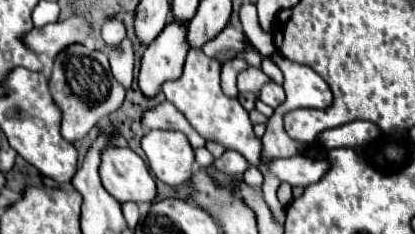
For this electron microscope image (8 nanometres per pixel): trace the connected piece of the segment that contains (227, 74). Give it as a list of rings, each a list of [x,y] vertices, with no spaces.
[[[237,56],[237,58],[233,58],[233,60],[229,60],[229,62],[223,64],[223,70],[221,70],[221,86],[223,86],[223,92],[227,96],[237,96],[239,94],[237,92],[237,86],[235,86],[235,80],[237,80],[237,74],[241,70],[247,70],[247,68],[249,68],[249,64],[241,56]]]

